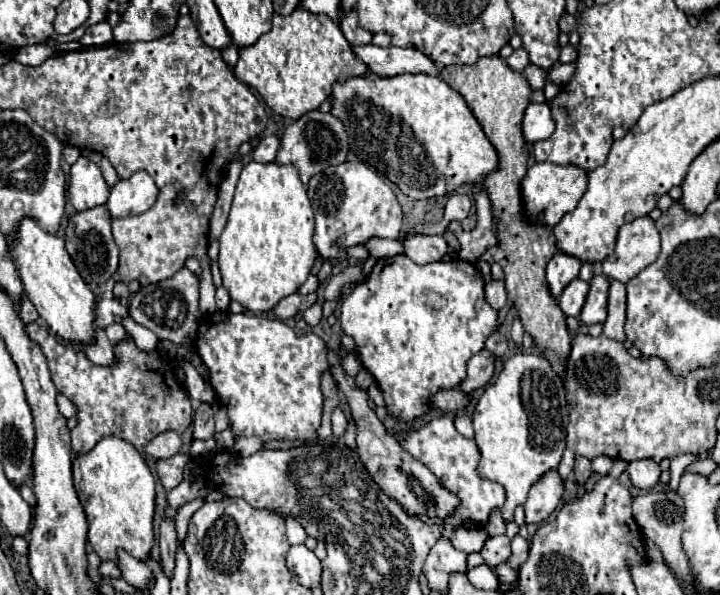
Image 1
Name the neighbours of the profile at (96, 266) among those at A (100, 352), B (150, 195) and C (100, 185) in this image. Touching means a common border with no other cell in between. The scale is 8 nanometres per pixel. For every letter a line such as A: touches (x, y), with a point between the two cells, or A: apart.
A: apart
B: touches (108, 211)
C: touches (90, 207)

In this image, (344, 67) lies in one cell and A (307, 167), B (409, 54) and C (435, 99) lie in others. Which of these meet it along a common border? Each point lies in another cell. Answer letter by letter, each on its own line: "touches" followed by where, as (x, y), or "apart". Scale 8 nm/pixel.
A: touches (306, 113)
B: touches (361, 59)
C: touches (344, 80)

